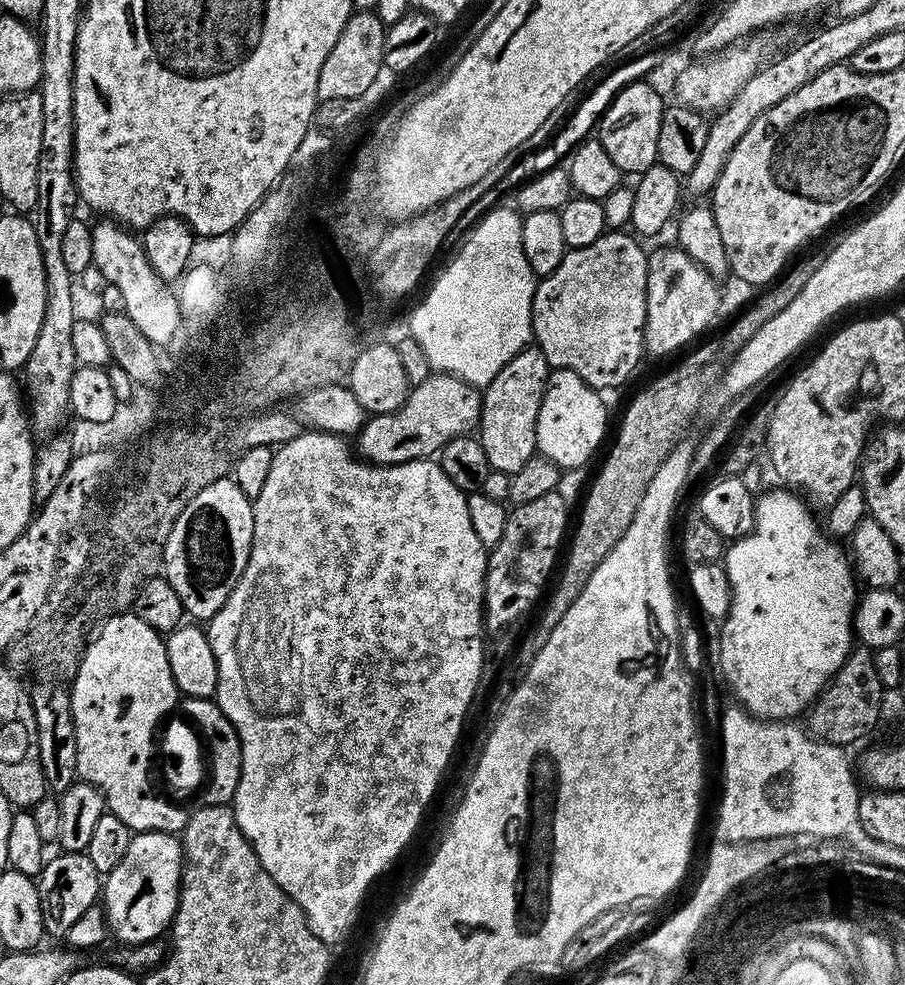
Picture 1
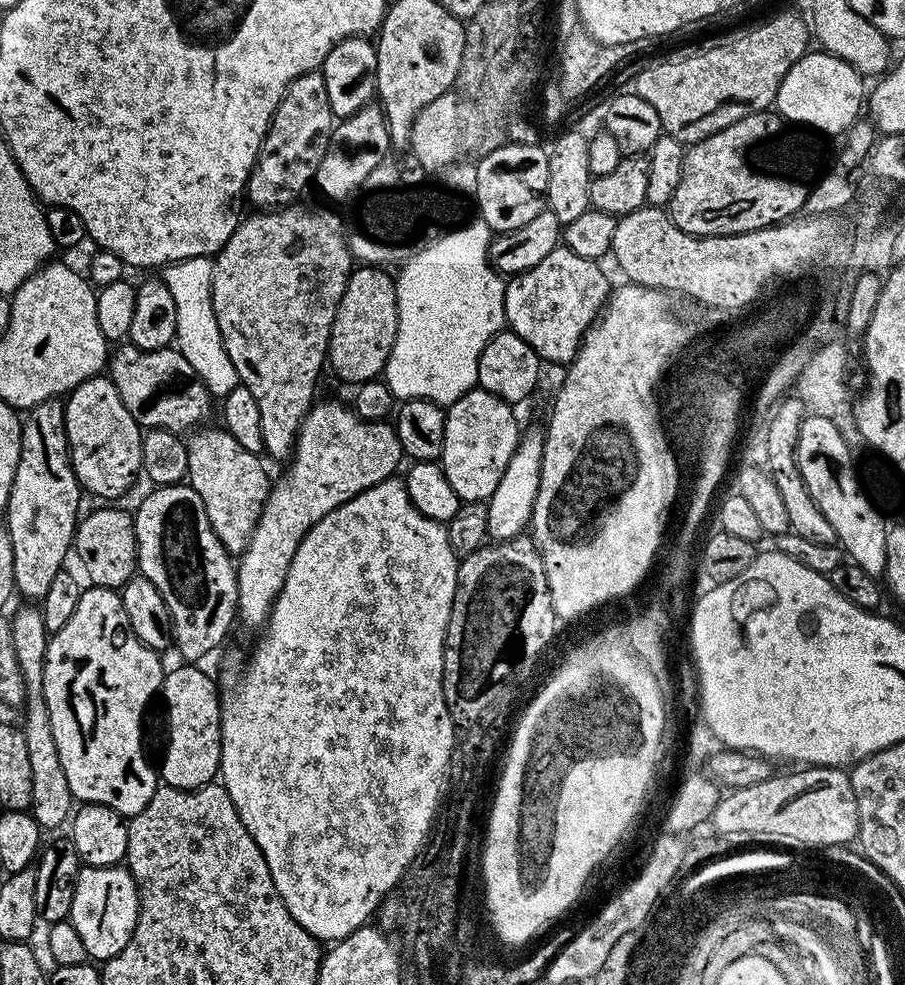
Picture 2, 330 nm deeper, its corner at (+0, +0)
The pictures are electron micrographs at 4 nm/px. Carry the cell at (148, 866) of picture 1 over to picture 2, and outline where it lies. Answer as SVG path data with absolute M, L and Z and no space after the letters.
M81 867L76 879L70 919L74 930L78 930L82 938L82 946L86 946L93 961L109 960L123 950L126 942L130 942L130 934L134 934L139 913L140 899L136 893L136 883L132 881L127 867Z

